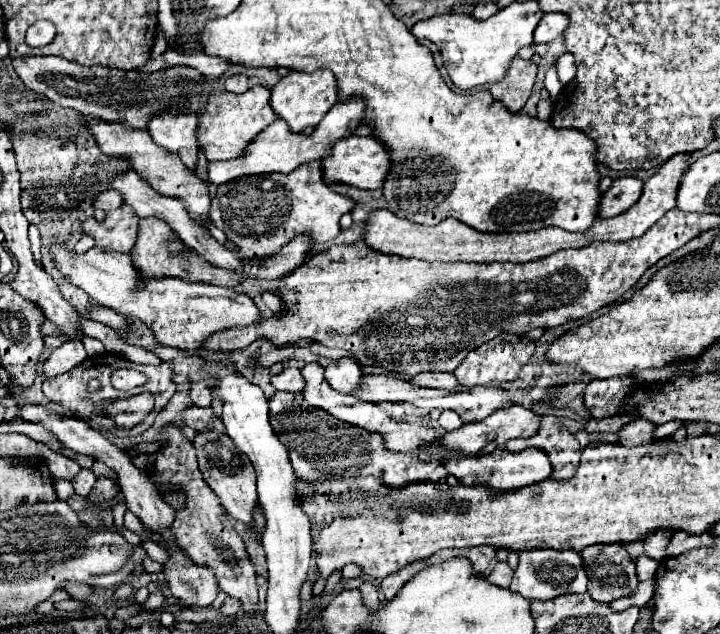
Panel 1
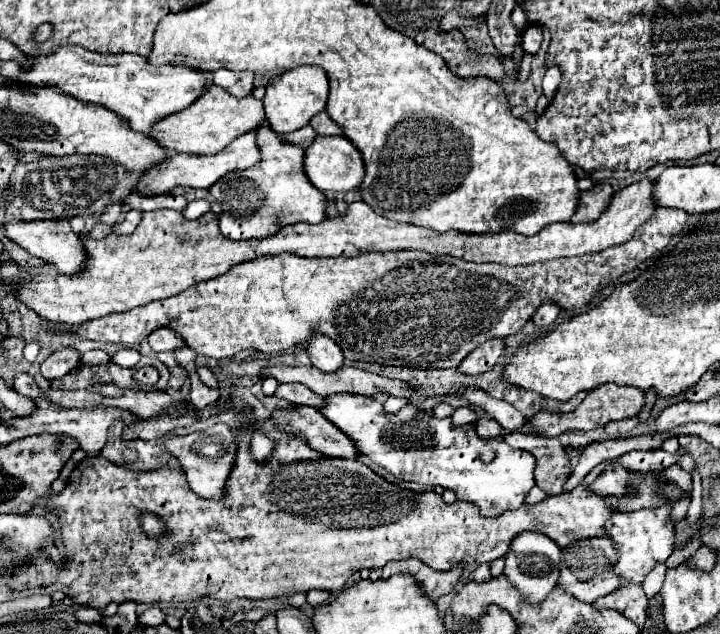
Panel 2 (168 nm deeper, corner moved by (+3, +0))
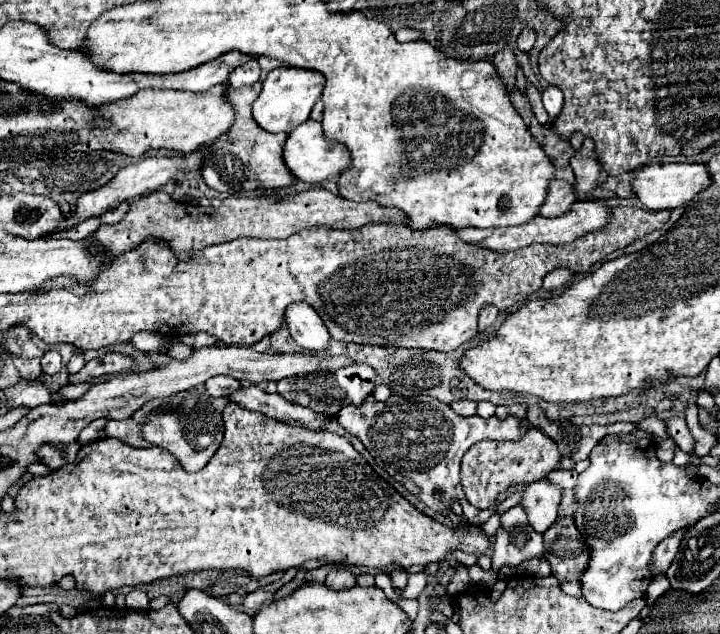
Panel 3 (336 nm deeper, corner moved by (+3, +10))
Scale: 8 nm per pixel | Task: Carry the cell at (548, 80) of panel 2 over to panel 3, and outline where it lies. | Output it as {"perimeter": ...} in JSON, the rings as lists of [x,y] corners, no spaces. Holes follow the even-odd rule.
{"perimeter":[[[549,84],[549,86],[543,88],[541,96],[543,96],[543,106],[545,106],[547,114],[549,114],[549,120],[553,122],[555,116],[561,112],[561,106],[563,106],[563,92],[561,92],[557,86]]]}

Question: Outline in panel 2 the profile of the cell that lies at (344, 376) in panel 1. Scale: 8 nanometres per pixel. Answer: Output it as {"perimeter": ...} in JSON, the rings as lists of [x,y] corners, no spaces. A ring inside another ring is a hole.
{"perimeter":[[[313,332],[307,340],[307,354],[315,368],[323,372],[333,372],[343,366],[343,352],[335,342],[331,342],[329,336],[323,336],[321,332]]]}

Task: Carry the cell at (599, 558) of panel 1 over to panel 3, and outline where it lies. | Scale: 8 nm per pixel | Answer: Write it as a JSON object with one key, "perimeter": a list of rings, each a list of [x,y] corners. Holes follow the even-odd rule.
{"perimeter":[[[571,516],[559,518],[543,532],[543,536],[547,544],[545,560],[551,564],[551,574],[559,582],[579,580],[589,564],[591,550],[587,548],[587,542],[583,542],[575,520]]]}

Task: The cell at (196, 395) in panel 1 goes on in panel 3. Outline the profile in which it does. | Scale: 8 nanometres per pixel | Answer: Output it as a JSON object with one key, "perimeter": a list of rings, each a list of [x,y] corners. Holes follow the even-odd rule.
{"perimeter":[[[215,376],[215,378],[205,382],[205,392],[207,392],[207,396],[213,396],[213,398],[217,398],[217,396],[225,396],[227,398],[239,386],[241,386],[239,380],[231,378],[231,376]]]}

